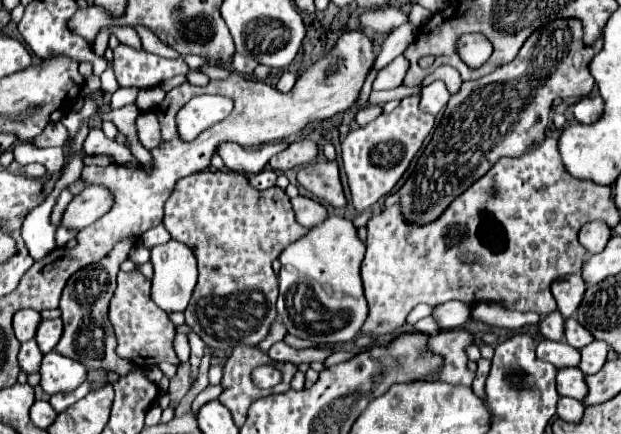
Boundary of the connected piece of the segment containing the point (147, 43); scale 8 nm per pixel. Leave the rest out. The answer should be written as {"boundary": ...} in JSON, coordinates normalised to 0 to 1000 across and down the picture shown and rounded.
{"boundary":[[[219,58],[216,67],[219,67],[219,76],[229,94],[229,113],[235,113],[242,122],[251,122],[251,127],[261,127],[261,131],[287,131],[287,122],[274,104],[261,99],[251,81],[235,81],[238,67],[232,58]]]}

